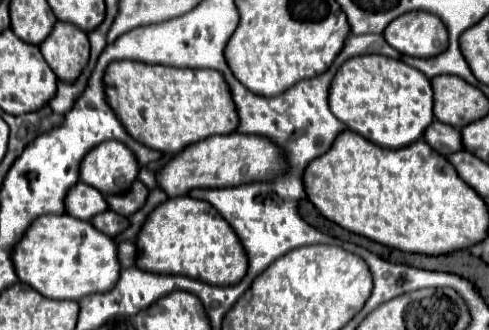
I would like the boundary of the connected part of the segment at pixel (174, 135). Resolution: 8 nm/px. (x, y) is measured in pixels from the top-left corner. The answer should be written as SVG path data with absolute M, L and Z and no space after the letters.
M135 60L111 62L105 74L105 94L109 106L135 140L167 154L239 128L231 90L217 70L171 68Z

